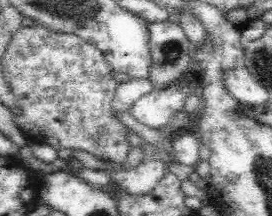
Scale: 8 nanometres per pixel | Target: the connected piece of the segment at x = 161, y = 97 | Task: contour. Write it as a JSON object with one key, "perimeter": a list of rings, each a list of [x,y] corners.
{"perimeter":[[[191,72],[176,87],[143,94],[132,103],[128,111],[136,122],[148,128],[160,128],[177,110],[184,108],[185,99],[190,94],[198,93],[198,84],[197,74]]]}

